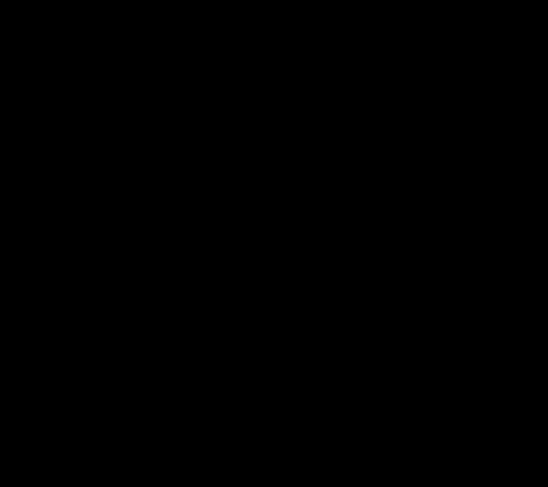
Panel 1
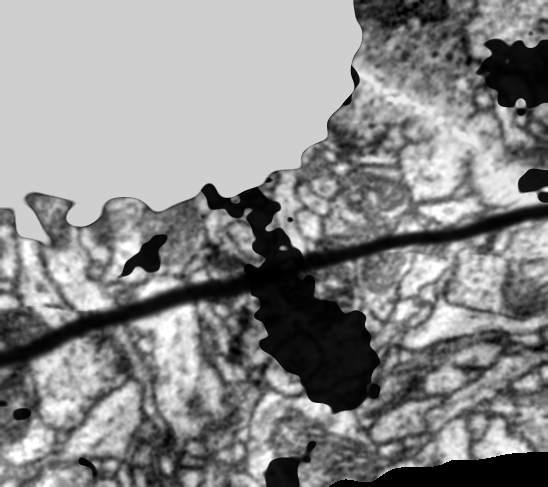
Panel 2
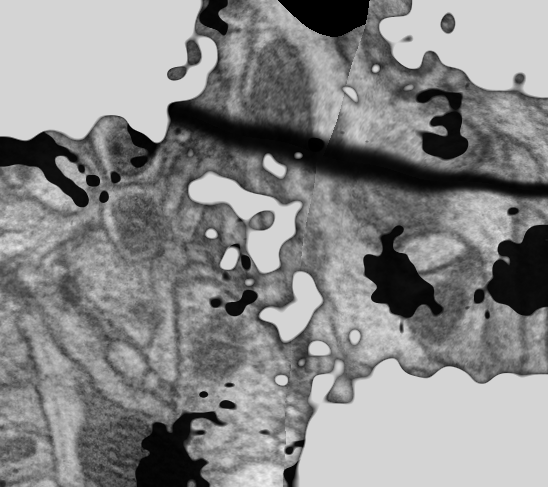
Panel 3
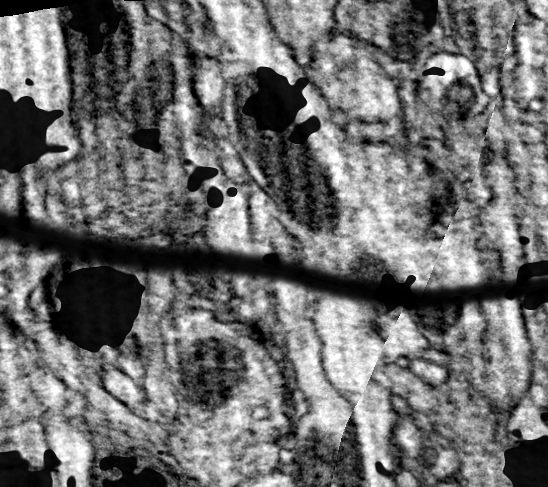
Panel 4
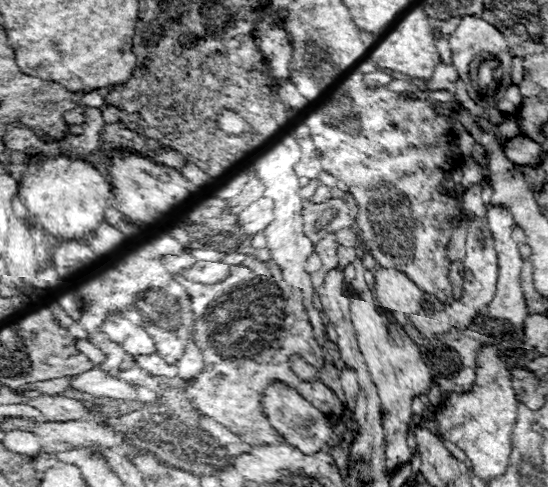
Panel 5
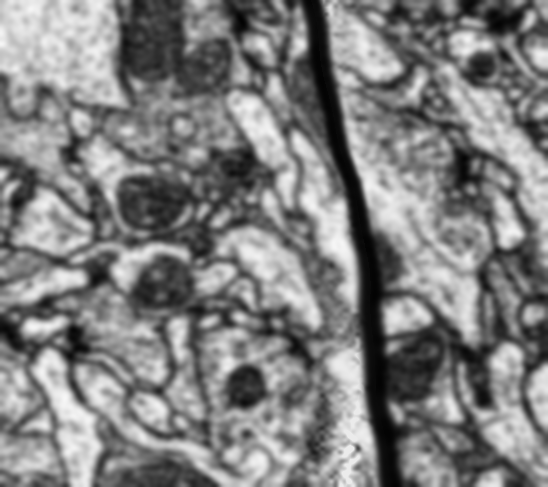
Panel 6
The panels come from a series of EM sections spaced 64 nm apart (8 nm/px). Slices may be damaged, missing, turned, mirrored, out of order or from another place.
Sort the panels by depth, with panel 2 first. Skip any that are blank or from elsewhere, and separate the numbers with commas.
2, 5, 4, 3, 6

